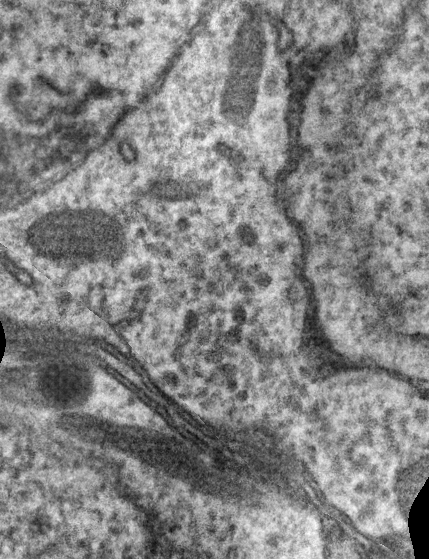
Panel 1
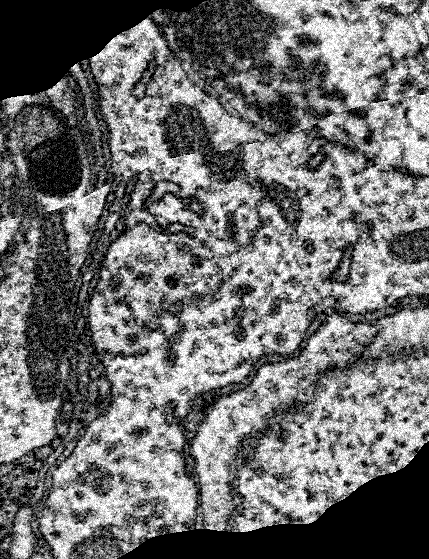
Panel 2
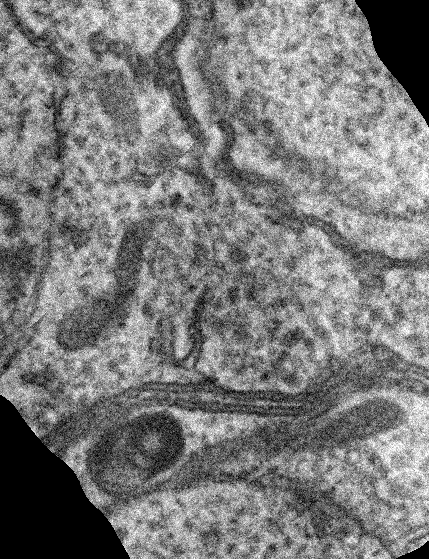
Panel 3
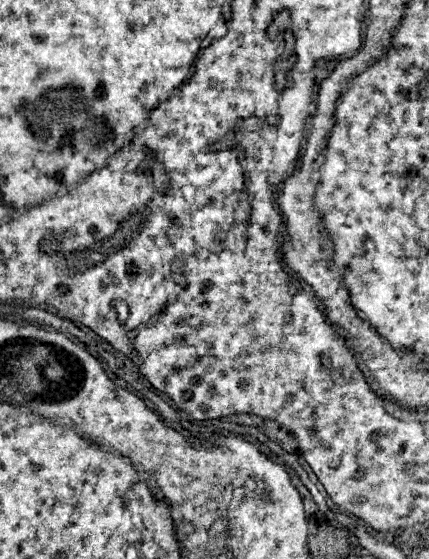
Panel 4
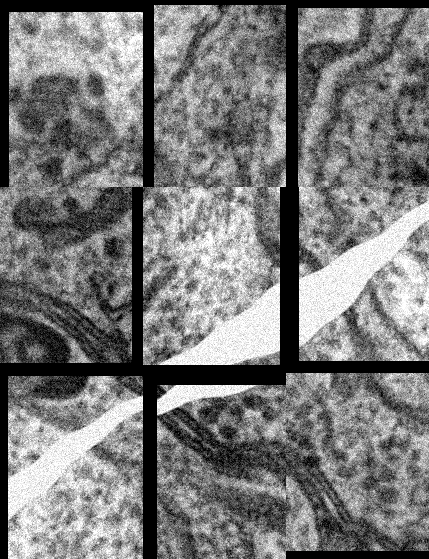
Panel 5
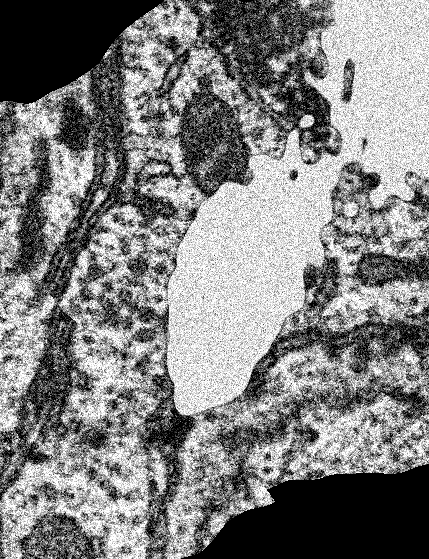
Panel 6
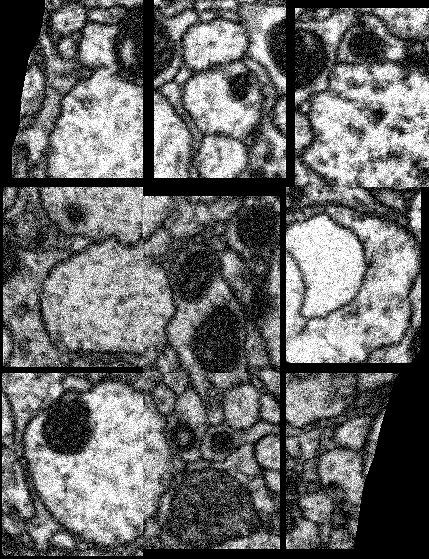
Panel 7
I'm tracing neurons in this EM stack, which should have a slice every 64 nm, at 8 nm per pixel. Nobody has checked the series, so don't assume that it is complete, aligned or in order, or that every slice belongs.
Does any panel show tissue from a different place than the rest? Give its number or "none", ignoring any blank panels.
7

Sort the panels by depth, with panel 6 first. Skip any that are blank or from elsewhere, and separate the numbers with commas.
6, 1, 2, 3, 5, 4

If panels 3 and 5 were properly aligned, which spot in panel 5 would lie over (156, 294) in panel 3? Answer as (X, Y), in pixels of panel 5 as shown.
(127, 240)

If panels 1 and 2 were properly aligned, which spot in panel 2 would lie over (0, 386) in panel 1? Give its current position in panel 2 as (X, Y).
(31, 106)

